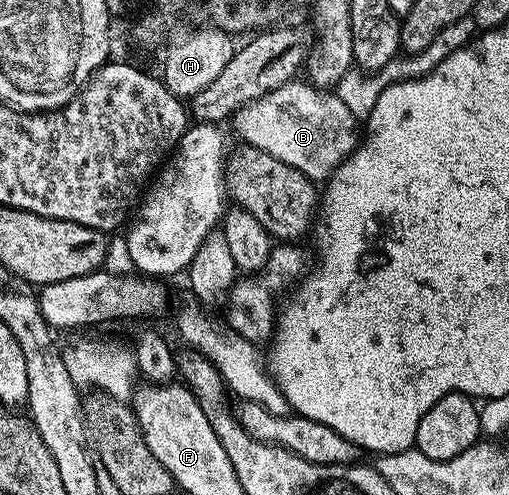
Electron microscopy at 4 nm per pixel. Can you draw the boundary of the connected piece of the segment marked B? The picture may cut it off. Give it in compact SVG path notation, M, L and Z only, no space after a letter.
M302 79L284 83L276 87L276 91L268 91L268 95L248 103L234 114L232 124L249 148L264 151L280 159L280 163L288 163L288 167L296 167L296 171L315 183L322 183L330 178L338 170L340 163L349 159L360 144L359 118L354 117L352 111L348 111L348 107L344 107L344 103L340 103L333 92L316 89Z

